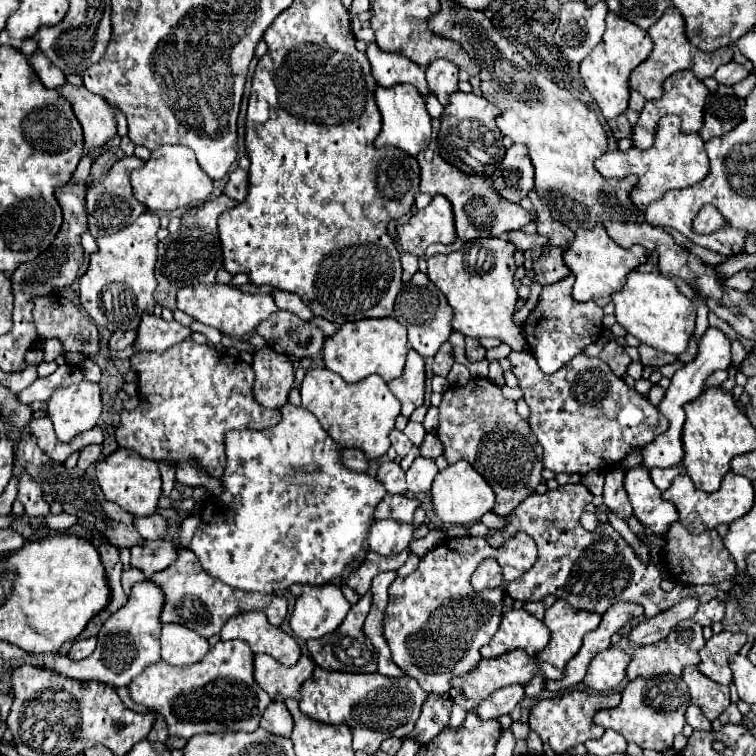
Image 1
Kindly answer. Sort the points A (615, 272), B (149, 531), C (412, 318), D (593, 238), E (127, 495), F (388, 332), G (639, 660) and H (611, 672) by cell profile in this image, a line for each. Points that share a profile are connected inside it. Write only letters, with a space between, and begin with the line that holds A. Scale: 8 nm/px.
A D
B
C
E
F
G
H

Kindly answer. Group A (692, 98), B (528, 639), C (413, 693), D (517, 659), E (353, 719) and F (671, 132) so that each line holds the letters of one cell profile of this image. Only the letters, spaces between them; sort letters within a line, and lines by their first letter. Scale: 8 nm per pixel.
A
B
C E
D
F

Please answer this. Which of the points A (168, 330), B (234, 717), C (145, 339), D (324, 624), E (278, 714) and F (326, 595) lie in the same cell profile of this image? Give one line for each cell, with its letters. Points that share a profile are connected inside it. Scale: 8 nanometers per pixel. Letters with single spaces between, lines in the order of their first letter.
A C
B
D F
E

